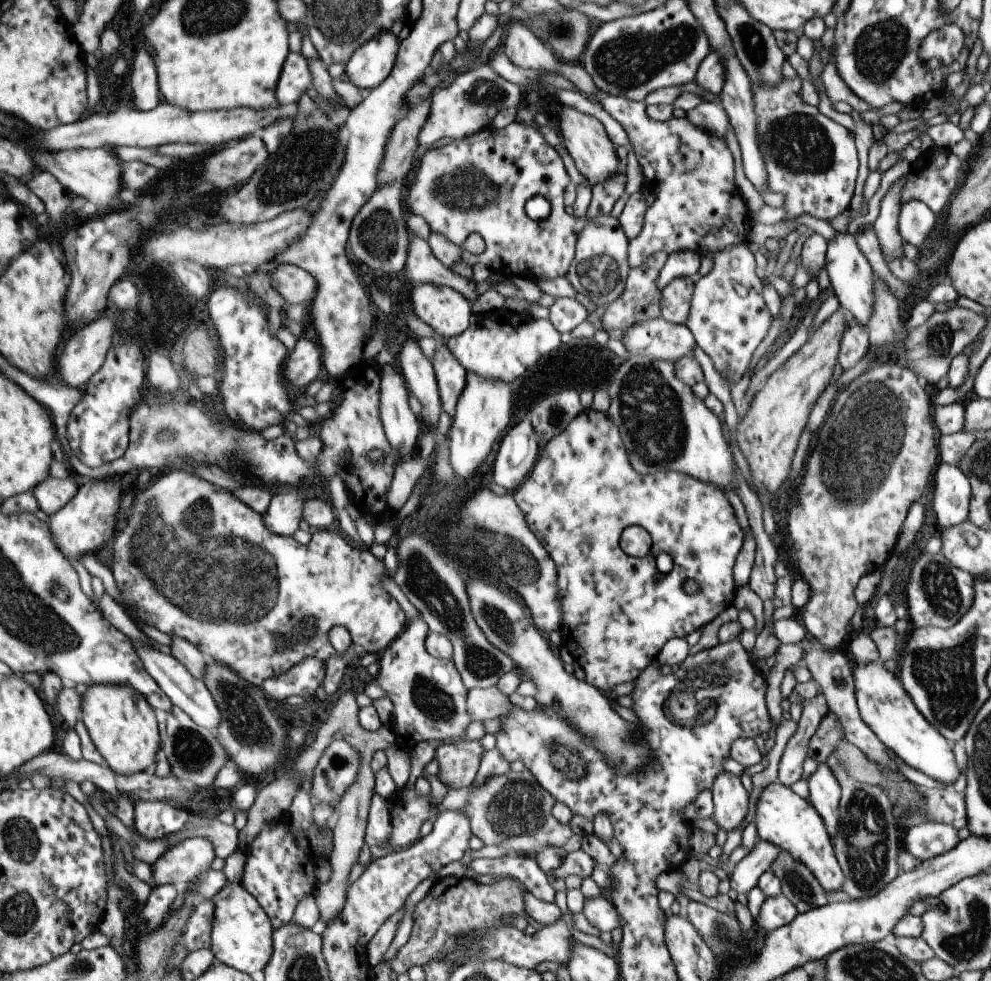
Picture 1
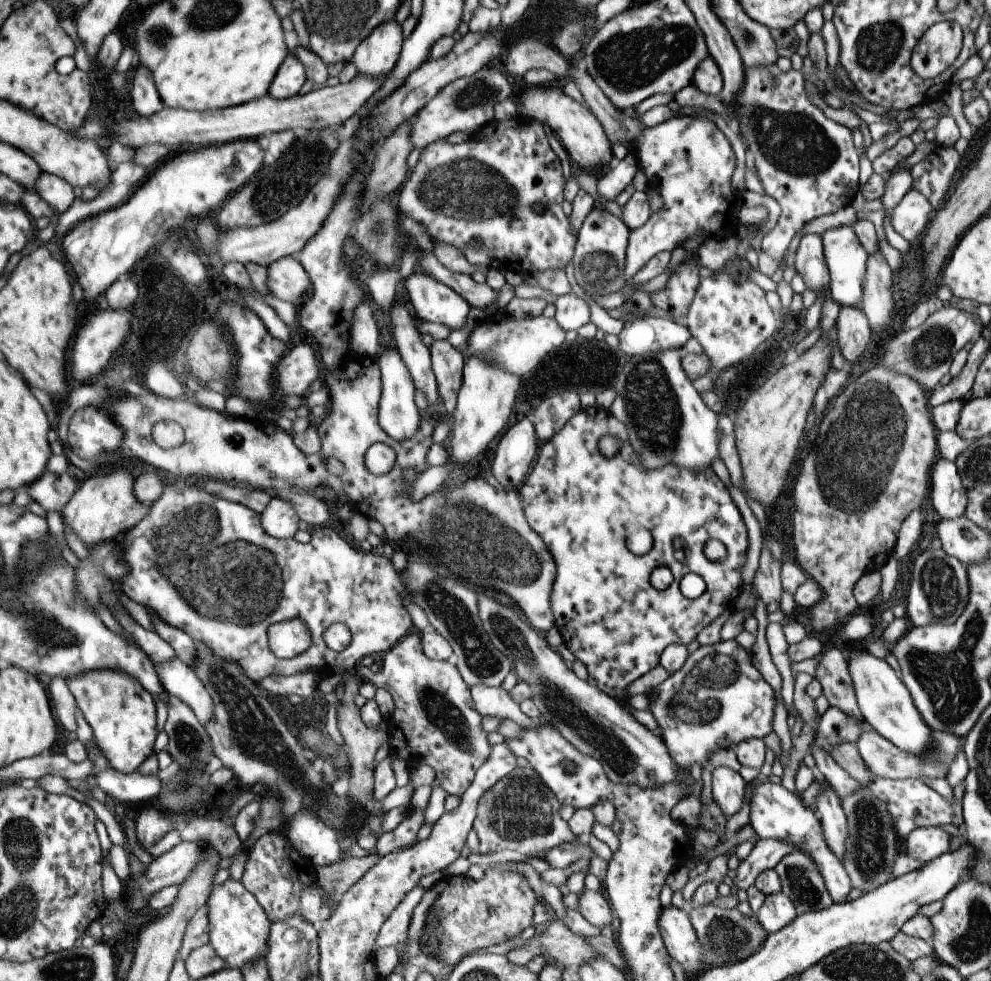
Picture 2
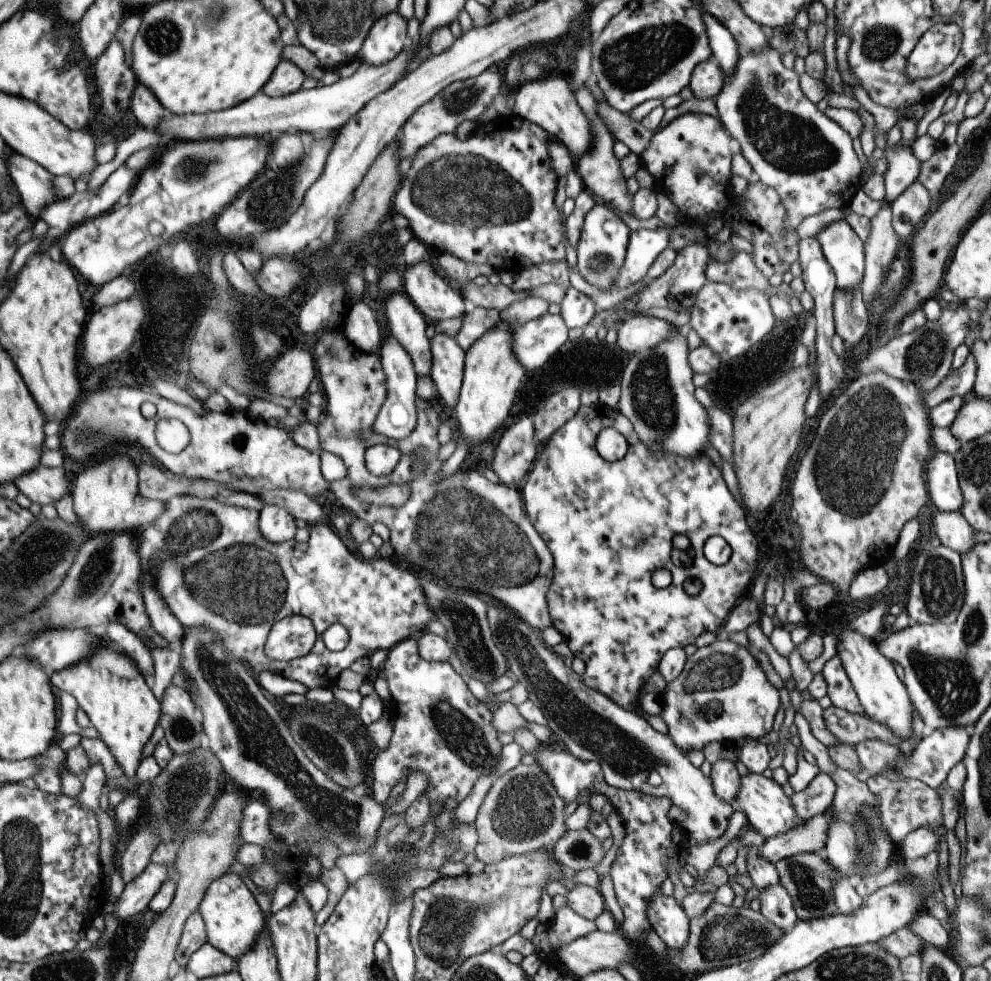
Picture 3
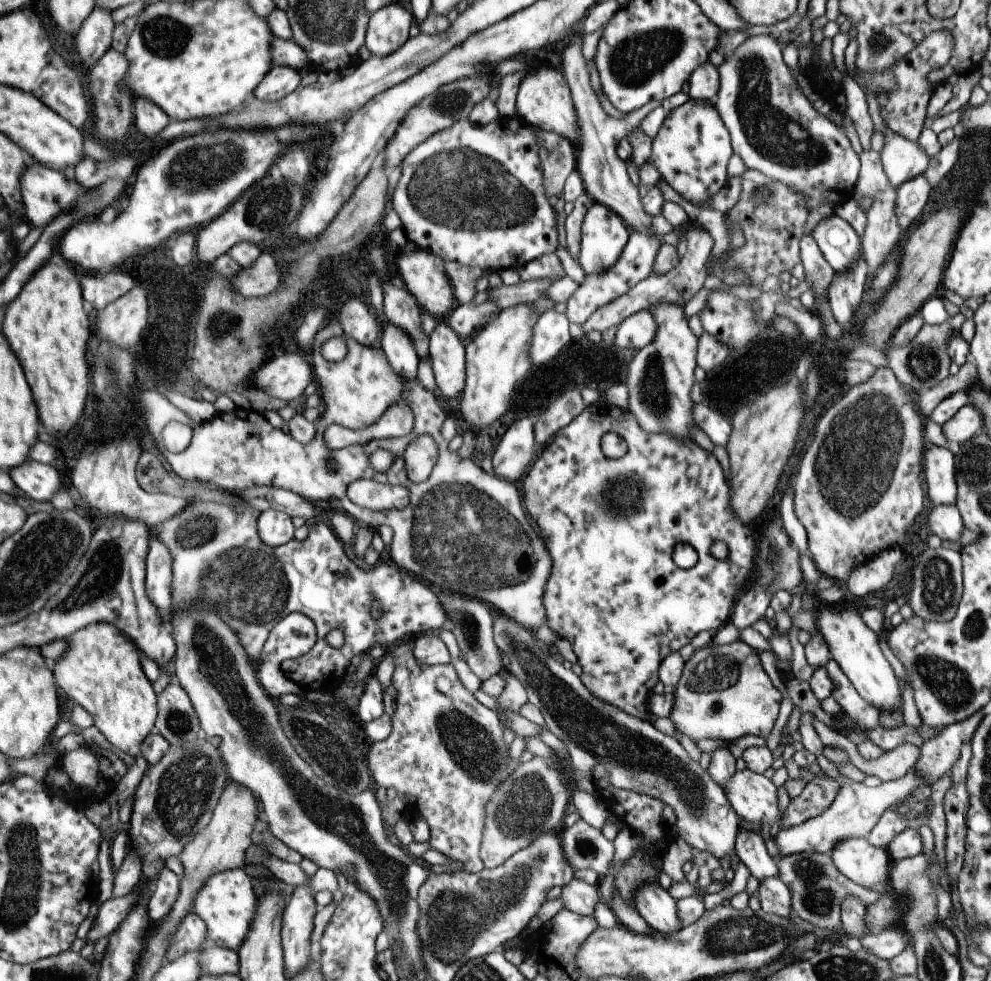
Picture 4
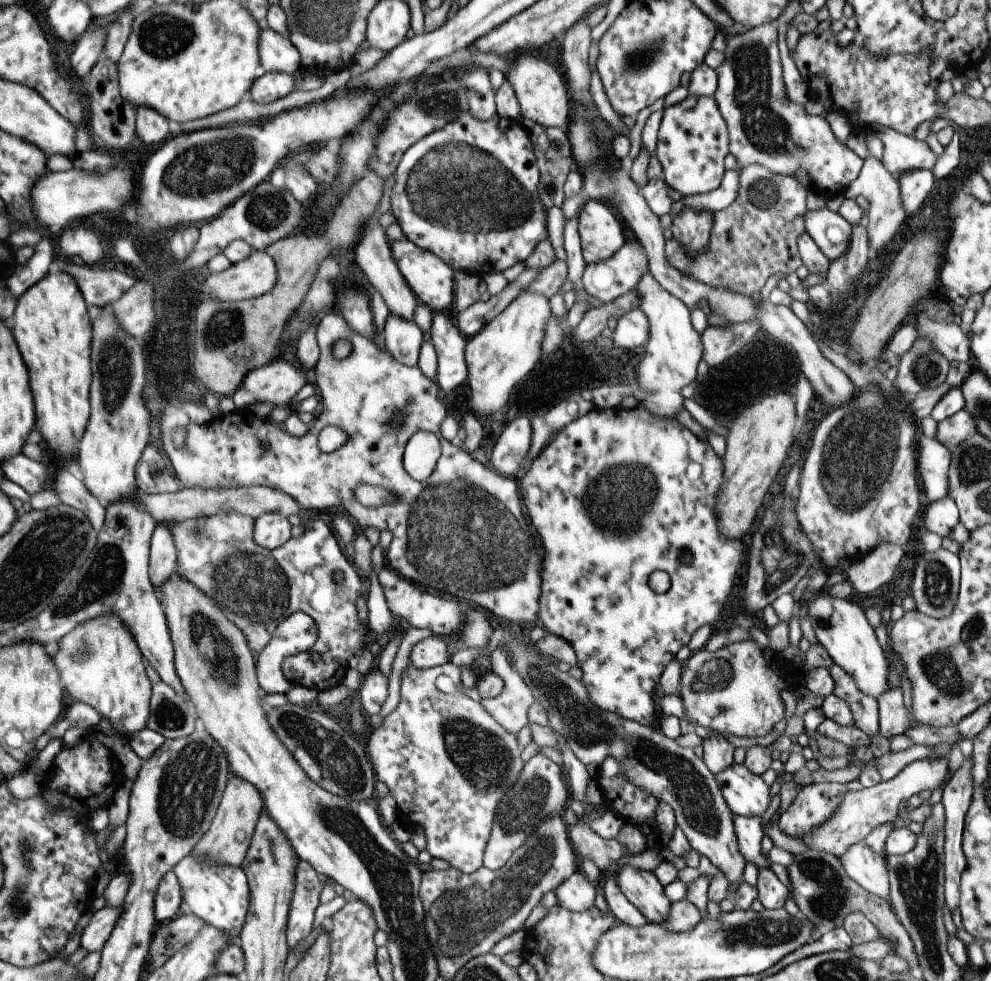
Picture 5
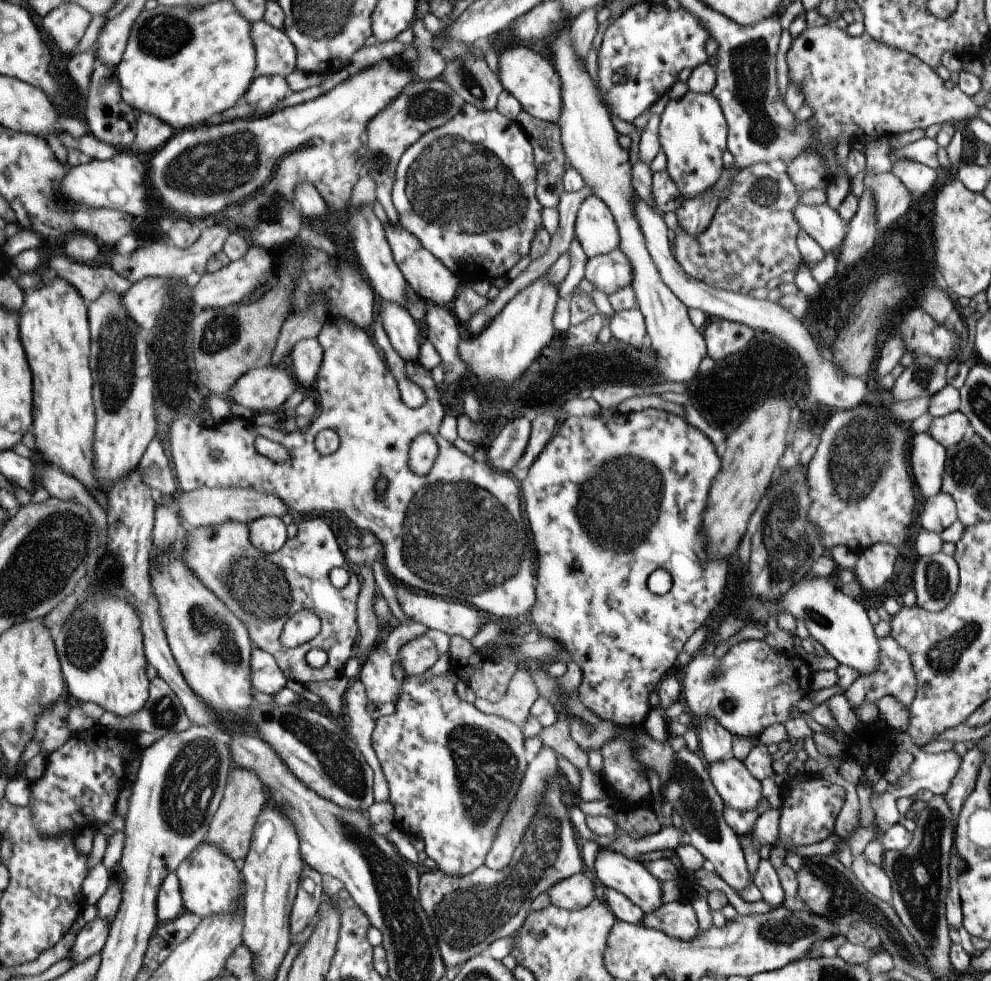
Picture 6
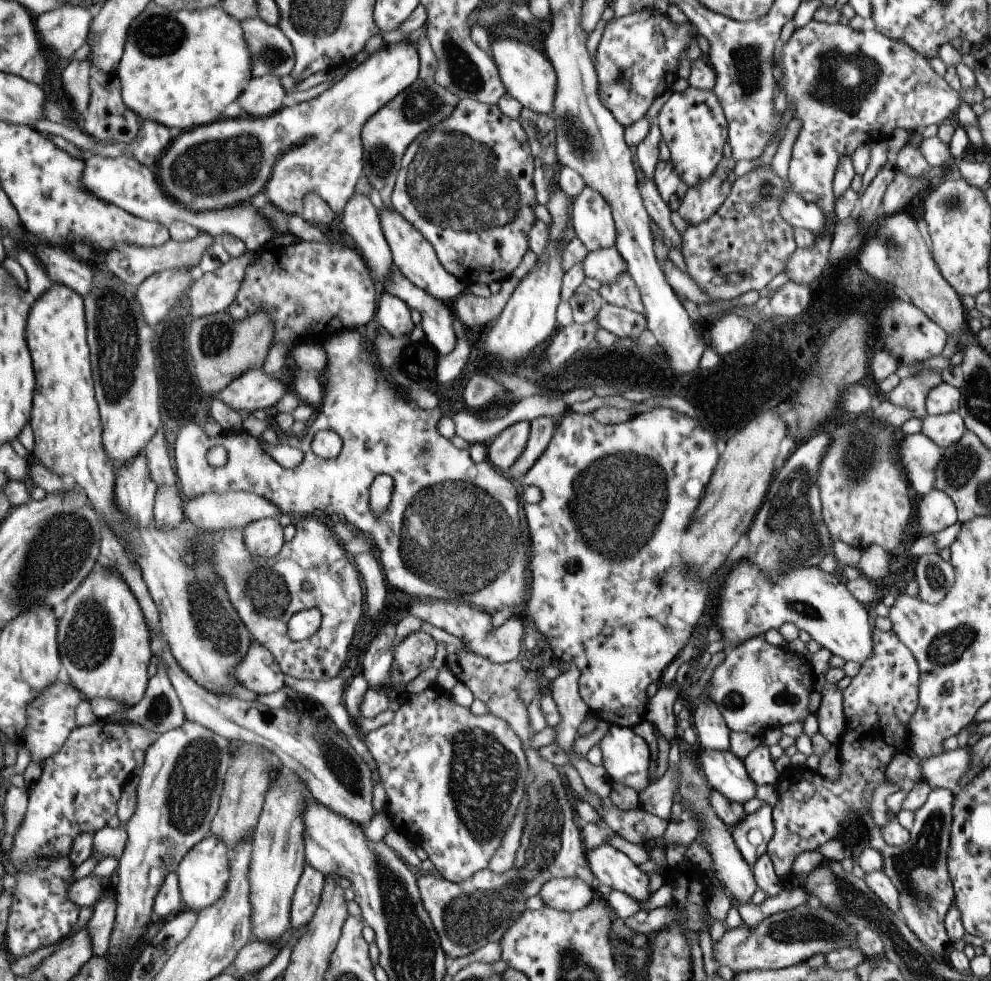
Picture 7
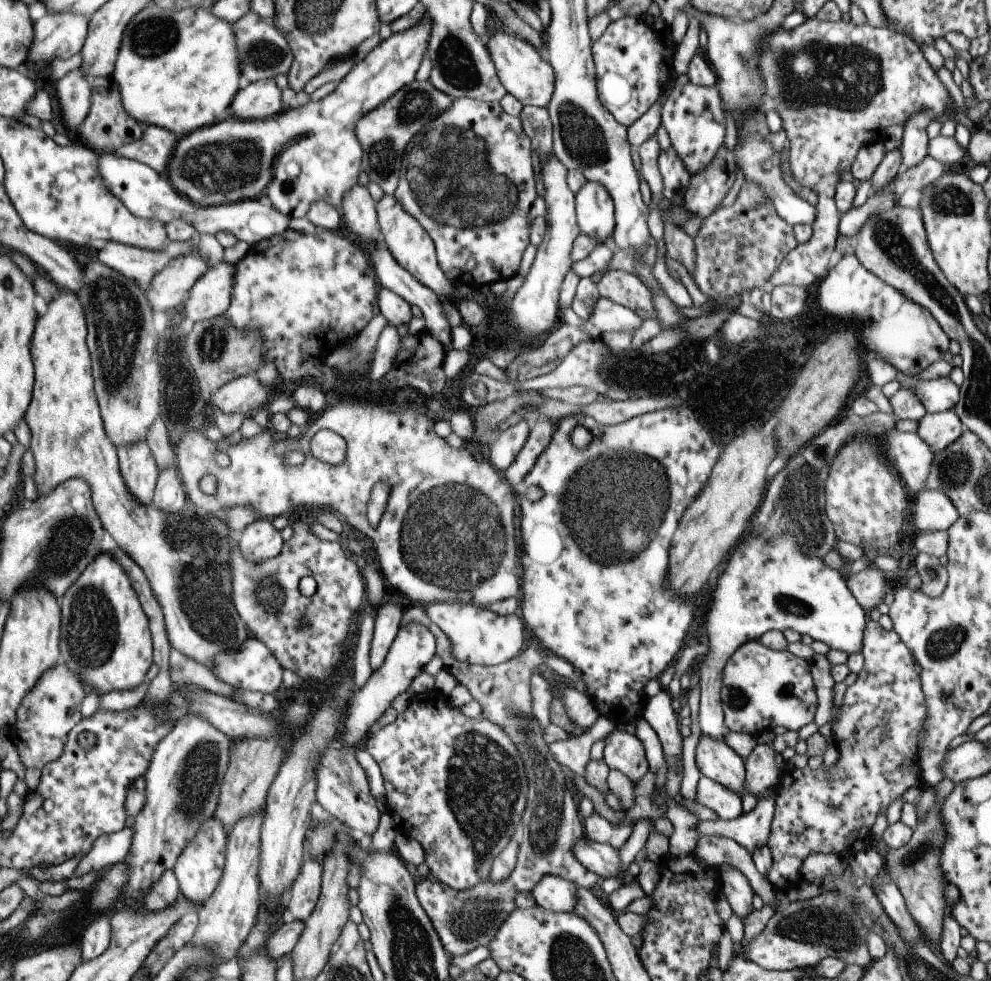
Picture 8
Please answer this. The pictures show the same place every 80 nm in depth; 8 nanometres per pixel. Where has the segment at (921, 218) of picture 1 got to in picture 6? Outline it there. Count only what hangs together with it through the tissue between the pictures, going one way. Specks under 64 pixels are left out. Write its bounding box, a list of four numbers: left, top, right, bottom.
[890,158,935,203]

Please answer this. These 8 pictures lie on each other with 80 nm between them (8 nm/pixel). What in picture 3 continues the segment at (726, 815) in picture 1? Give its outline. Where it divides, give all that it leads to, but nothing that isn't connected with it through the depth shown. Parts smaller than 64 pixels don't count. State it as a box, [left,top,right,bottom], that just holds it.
[709,759,740,806]

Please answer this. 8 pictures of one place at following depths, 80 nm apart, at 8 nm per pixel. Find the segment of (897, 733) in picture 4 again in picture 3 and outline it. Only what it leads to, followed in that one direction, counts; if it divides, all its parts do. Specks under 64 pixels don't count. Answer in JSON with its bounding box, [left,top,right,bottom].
[822,707,902,747]

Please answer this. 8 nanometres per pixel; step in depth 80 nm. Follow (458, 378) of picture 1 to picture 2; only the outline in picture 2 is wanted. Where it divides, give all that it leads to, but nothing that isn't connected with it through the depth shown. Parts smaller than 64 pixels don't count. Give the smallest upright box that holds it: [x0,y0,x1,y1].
[428,339,464,414]

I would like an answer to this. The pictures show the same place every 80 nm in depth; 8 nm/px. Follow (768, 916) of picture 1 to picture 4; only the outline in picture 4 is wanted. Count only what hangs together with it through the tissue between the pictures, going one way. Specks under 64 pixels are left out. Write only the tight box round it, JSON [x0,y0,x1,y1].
[755,877,790,917]

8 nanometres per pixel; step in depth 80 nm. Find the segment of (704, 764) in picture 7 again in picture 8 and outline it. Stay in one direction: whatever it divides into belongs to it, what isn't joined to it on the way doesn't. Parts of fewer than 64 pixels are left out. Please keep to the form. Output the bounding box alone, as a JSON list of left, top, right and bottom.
[694,735,747,797]

